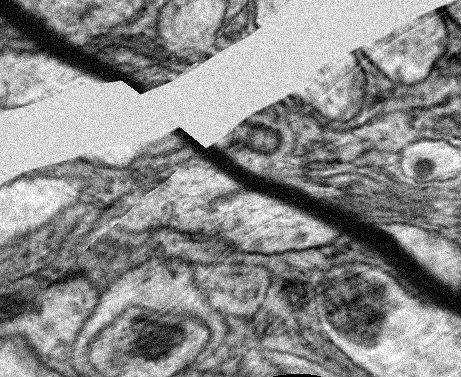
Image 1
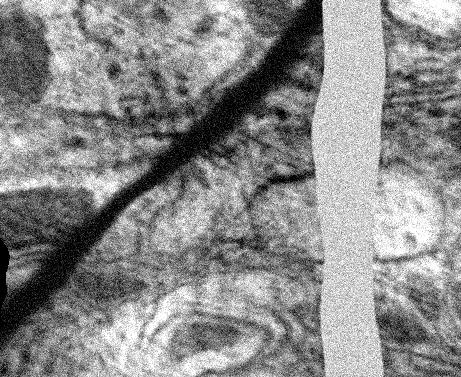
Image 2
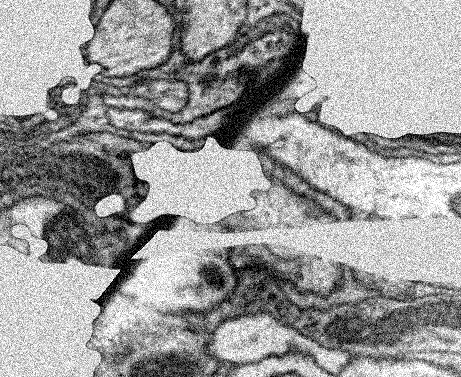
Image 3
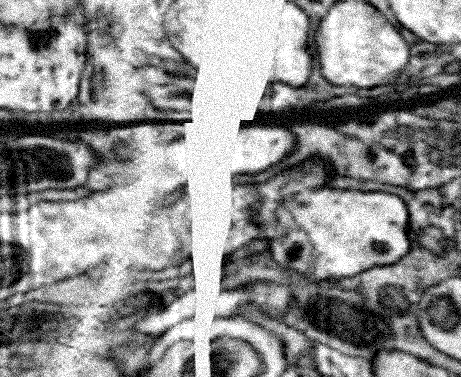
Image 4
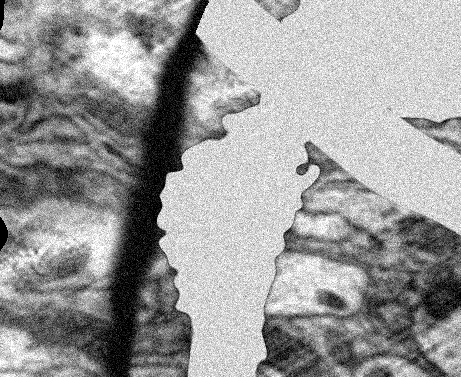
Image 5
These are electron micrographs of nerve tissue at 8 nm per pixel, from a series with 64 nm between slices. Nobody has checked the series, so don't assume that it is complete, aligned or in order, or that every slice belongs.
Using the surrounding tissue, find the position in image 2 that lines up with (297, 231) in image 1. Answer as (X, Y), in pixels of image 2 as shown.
(404, 234)

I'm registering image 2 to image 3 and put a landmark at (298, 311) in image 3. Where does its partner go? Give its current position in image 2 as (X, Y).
(177, 275)

